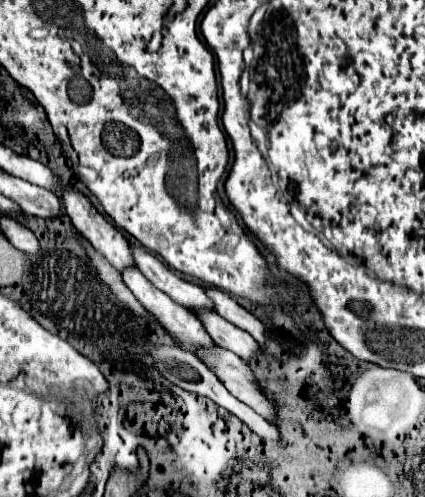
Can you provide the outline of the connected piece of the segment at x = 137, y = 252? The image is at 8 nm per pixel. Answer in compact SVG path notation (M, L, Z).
M132 244L132 256L136 256L136 268L162 292L166 292L174 302L184 308L214 308L212 300L204 294L204 290L192 282L186 282L174 270L170 270L162 260L150 254L146 248Z

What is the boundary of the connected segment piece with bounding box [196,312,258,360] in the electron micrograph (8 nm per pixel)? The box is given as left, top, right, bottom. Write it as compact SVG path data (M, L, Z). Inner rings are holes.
M204 312L204 316L196 316L196 318L204 324L206 332L212 336L214 344L218 344L226 350L232 350L242 360L250 360L254 356L254 352L258 350L258 342L246 330L232 326L228 320L224 320L216 312Z

